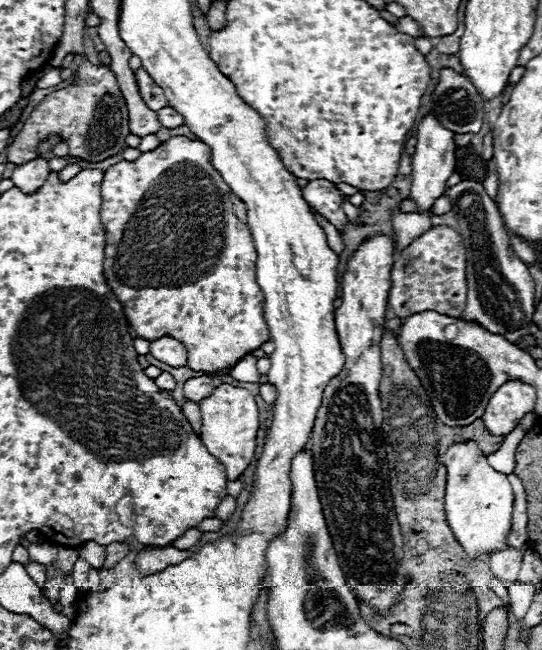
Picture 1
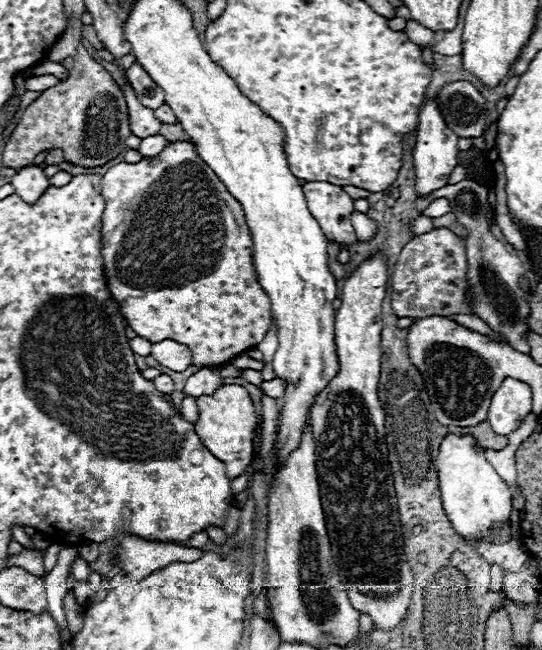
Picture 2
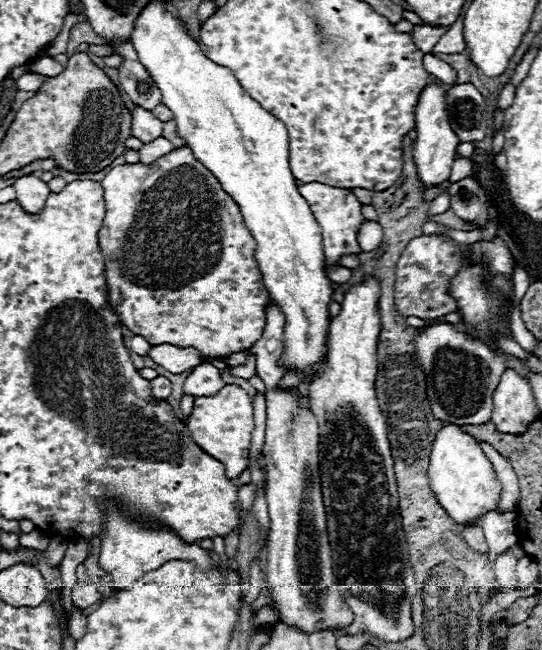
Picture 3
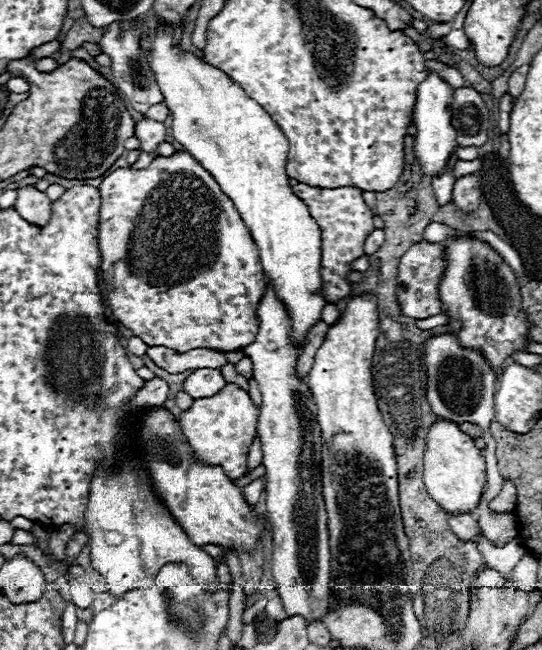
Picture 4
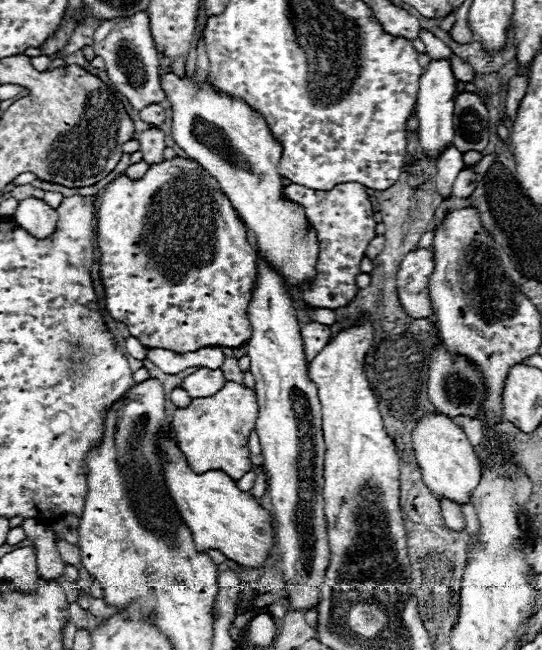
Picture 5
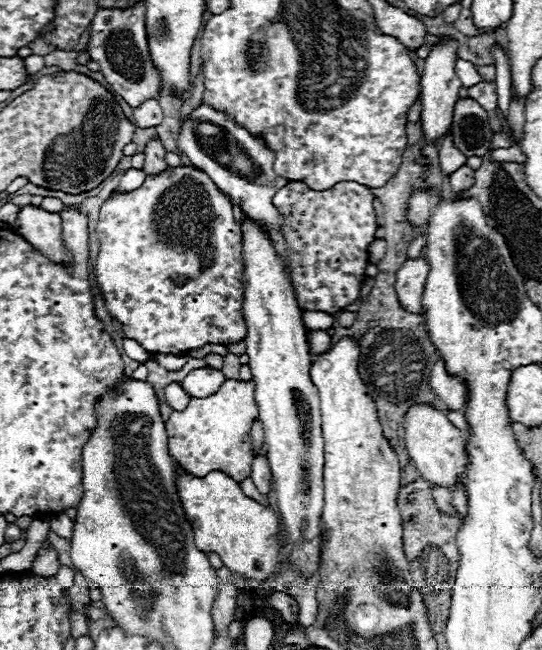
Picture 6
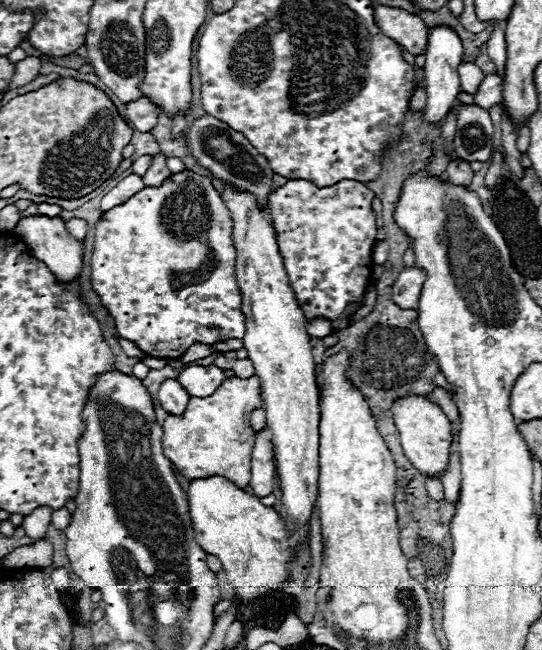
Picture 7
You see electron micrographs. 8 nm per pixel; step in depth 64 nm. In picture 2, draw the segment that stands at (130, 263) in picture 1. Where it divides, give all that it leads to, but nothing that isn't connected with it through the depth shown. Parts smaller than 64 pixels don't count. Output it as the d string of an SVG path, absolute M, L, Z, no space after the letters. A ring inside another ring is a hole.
M172 142L168 144L156 158L142 158L136 164L120 162L112 166L102 176L102 196L106 200L106 210L102 218L102 256L104 256L104 274L108 282L110 296L120 306L122 316L126 318L128 326L148 342L162 342L162 340L174 340L178 344L184 344L194 354L194 366L224 366L232 356L242 354L248 348L254 348L268 332L270 328L270 298L260 286L252 262L252 236L244 222L244 210L238 200L232 198L232 194L226 190L226 186L220 182L220 178L198 158L198 152L194 144L190 142Z

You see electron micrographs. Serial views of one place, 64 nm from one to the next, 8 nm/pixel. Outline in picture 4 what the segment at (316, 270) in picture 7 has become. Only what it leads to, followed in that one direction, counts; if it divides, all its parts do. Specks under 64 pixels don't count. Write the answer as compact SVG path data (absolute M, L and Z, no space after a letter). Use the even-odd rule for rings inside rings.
M292 186L292 192L308 206L310 216L318 222L322 234L322 296L326 304L338 304L352 294L352 282L346 274L352 272L352 262L364 256L364 242L374 230L372 210L362 198L362 190L356 186L340 186L340 188L316 188L316 186Z

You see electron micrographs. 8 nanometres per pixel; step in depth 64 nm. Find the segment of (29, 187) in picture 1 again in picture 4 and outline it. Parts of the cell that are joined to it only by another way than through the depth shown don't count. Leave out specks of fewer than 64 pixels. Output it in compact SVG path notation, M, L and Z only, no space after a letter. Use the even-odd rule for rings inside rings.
M22 188L18 190L18 200L16 200L16 212L30 224L34 226L46 226L50 220L50 200L46 198L44 192L38 192L34 188Z

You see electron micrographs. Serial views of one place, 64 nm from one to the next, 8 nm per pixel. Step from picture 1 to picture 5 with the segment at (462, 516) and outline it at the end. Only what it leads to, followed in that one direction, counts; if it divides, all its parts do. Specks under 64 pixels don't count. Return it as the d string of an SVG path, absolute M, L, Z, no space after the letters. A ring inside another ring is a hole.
M440 412L424 414L412 430L412 448L422 470L422 478L436 496L446 496L454 502L470 500L470 492L478 486L480 480L480 464L460 426Z

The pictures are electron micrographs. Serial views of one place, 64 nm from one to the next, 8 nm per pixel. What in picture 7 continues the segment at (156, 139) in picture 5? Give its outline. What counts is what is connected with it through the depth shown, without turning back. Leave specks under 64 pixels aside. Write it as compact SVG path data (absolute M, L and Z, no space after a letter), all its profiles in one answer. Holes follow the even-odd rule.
M158 154L158 156L154 156L152 166L144 174L142 182L144 182L144 186L160 186L168 178L170 178L170 170L166 168L166 158L164 158L164 154Z

